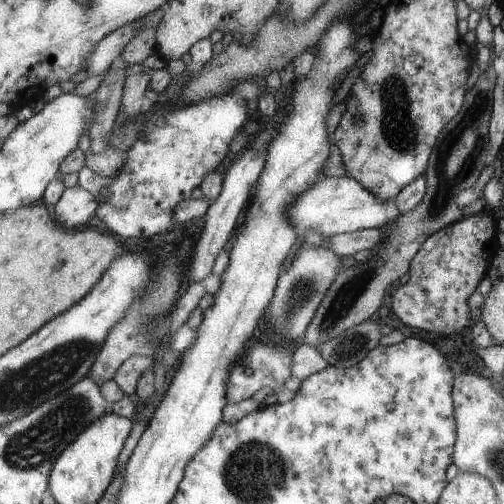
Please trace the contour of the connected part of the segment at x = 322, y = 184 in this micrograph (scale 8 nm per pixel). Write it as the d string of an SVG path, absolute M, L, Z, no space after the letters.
M322 177L315 182L305 193L302 193L294 203L287 207L287 219L295 229L299 230L299 236L305 236L308 231L320 231L323 235L330 238L332 235L340 233L351 233L360 229L369 229L390 225L390 223L400 214L397 202L390 199L388 202L378 198L377 195L366 190L366 187L352 177Z

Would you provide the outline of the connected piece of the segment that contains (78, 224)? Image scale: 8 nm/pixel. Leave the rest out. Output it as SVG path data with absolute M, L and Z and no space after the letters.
M80 185L66 189L62 200L53 208L60 226L74 230L94 224L101 207L101 201L96 198L90 190Z

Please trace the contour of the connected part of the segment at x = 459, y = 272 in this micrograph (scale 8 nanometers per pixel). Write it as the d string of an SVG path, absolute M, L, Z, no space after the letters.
M490 209L464 216L429 236L412 257L408 282L391 294L391 305L398 318L412 328L440 332L444 336L464 334L462 328L470 316L466 300L486 276L490 260L500 247L496 232L496 218Z

